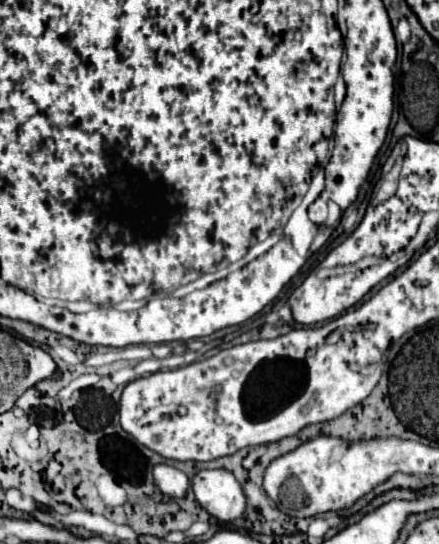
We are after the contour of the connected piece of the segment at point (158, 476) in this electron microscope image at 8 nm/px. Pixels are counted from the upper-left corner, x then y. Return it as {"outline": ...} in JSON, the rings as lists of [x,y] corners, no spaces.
{"outline":[[[158,464],[154,468],[154,482],[158,490],[170,498],[186,498],[190,488],[190,478],[182,470],[166,464]]]}

